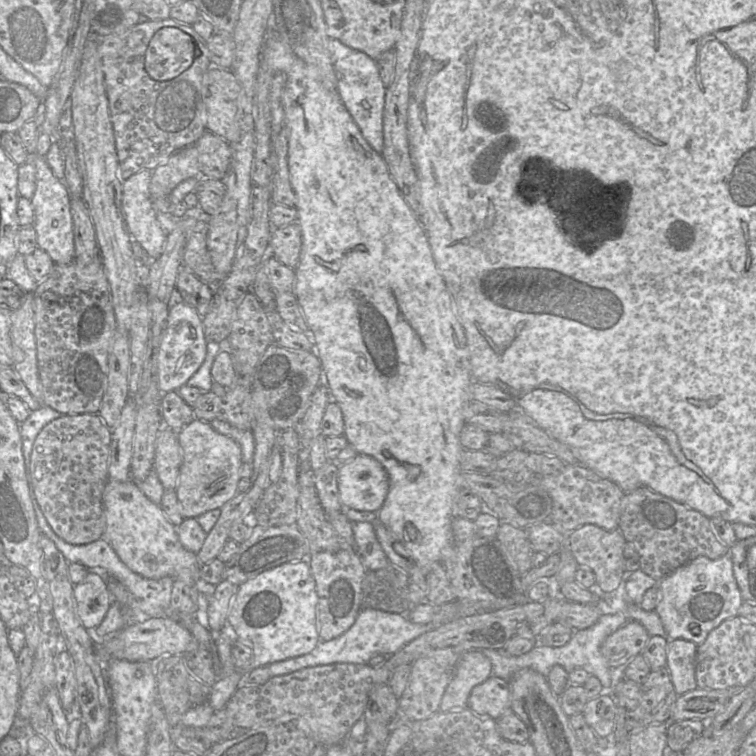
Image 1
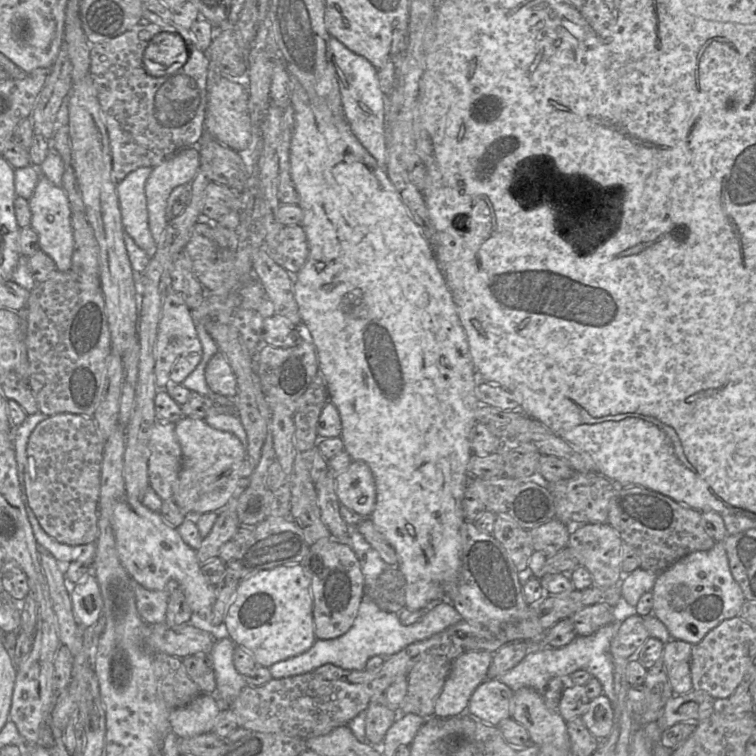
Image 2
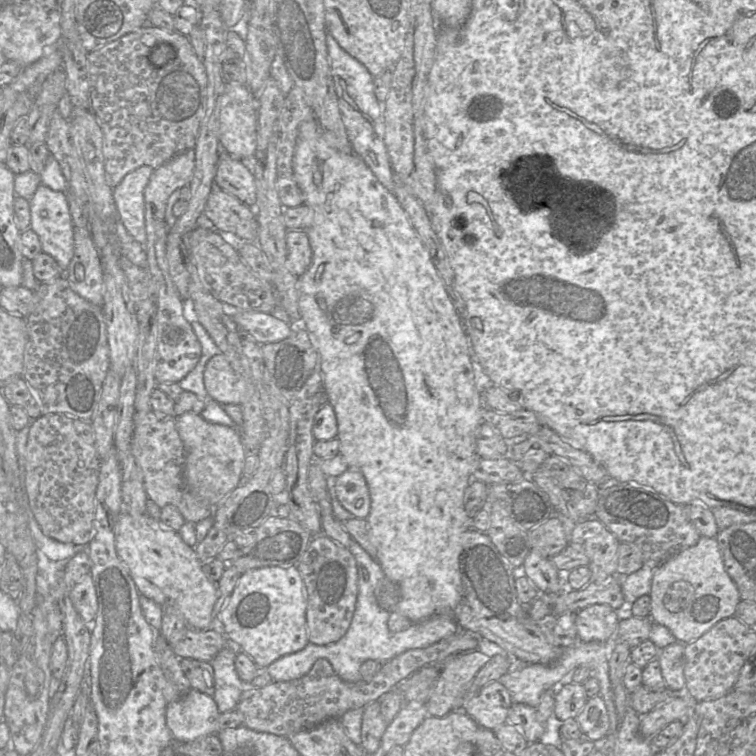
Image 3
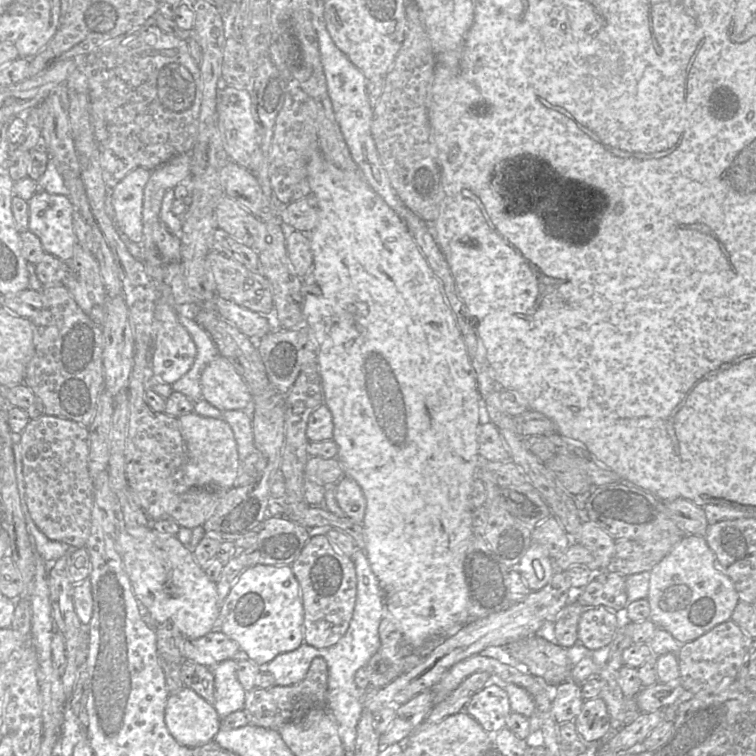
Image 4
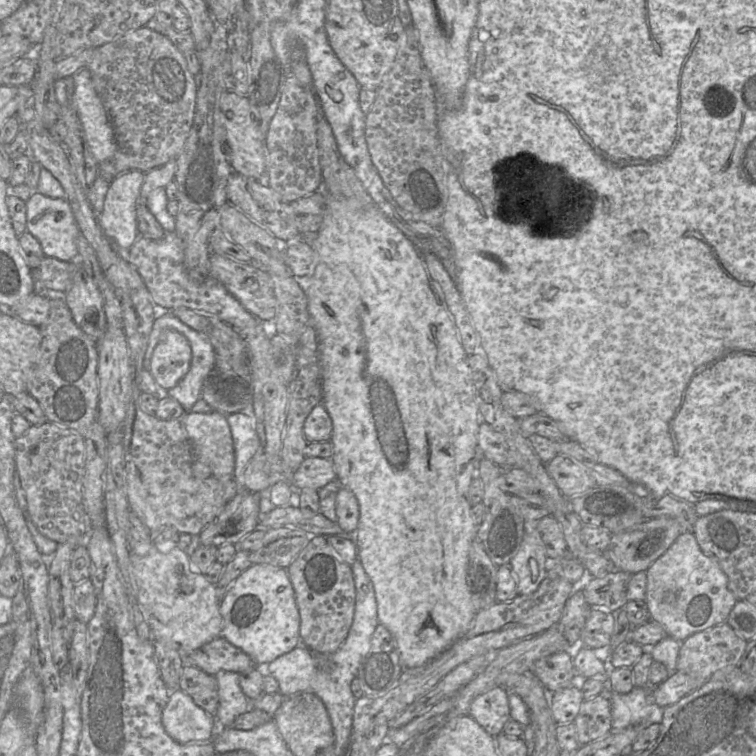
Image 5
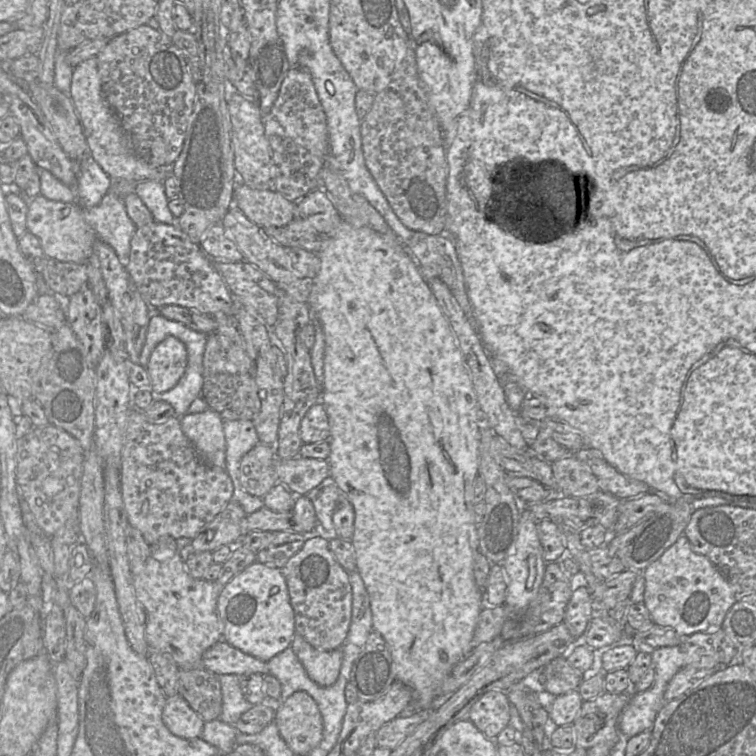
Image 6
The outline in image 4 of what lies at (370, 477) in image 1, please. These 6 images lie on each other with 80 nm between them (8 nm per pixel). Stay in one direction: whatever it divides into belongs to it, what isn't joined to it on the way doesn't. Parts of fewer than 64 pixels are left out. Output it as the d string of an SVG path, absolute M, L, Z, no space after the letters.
M343 475L334 485L336 500L346 516L362 524L365 516L366 499L358 483Z

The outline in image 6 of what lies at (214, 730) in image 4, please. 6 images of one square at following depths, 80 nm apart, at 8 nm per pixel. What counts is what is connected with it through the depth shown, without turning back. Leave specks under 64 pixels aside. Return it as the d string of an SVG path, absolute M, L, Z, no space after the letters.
M179 694L166 699L162 720L173 735L184 739L199 738L205 723Z

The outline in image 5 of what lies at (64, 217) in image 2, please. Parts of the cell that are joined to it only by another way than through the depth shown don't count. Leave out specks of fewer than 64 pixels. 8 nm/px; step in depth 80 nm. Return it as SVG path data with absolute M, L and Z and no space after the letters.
M34 191L26 201L26 212L27 232L38 239L46 257L53 257L64 262L78 258L77 237L80 235L80 230L66 199L50 198Z

